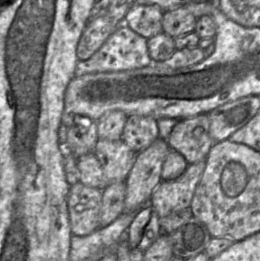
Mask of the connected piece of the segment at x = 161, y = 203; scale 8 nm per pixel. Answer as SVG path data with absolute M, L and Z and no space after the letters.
M201 160L189 164L178 178L160 182L149 200L160 218L190 207L204 169L205 160Z

